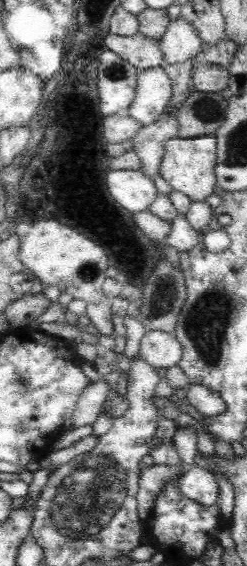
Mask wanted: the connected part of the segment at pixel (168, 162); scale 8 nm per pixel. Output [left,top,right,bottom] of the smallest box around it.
[159,135,218,202]

